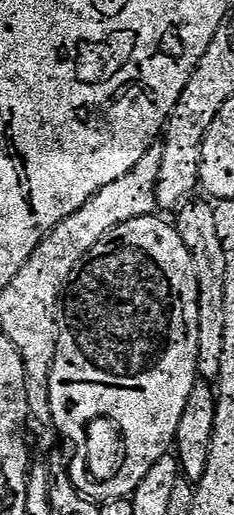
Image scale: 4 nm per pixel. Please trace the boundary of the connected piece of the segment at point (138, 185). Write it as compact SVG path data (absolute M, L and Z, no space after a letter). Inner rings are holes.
M154 147L143 155L143 159L121 181L111 183L96 193L73 217L55 230L57 237L57 261L61 265L73 265L84 253L92 250L106 235L112 234L117 226L136 217L148 217L158 212L157 180L161 170L161 149Z

